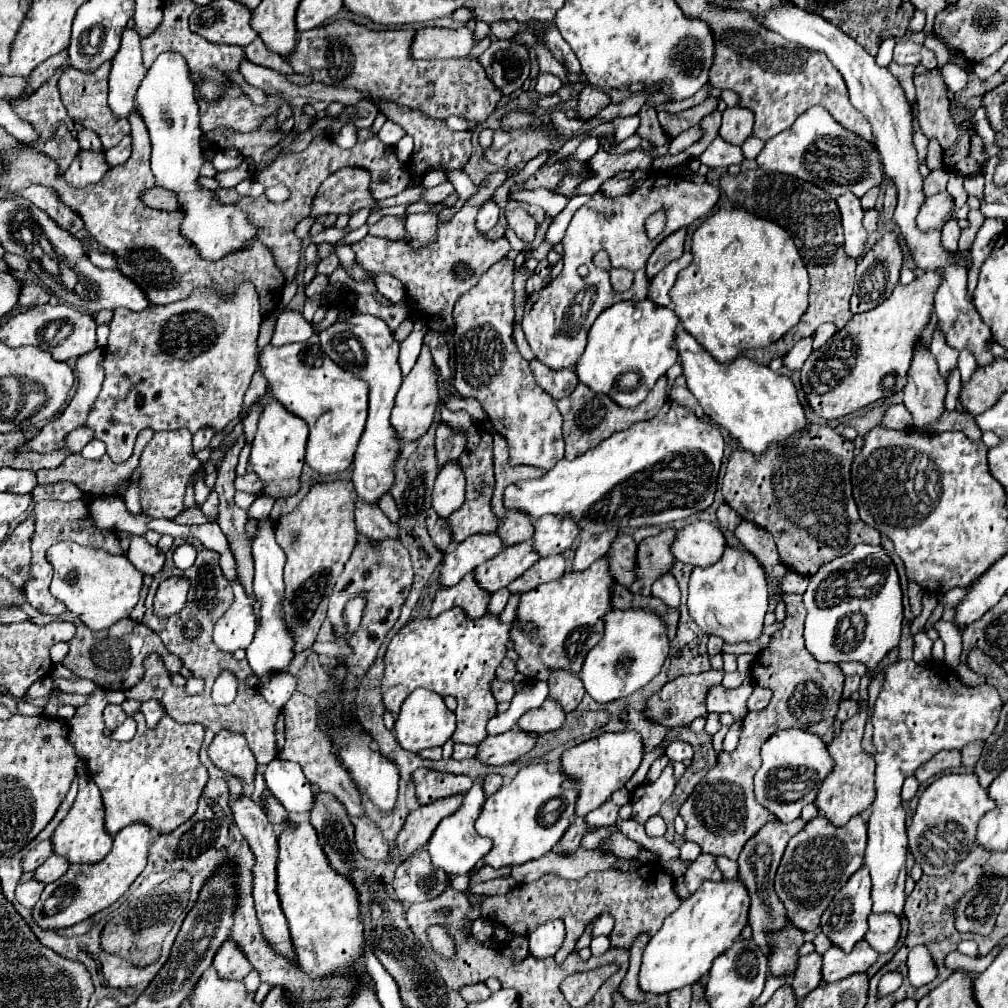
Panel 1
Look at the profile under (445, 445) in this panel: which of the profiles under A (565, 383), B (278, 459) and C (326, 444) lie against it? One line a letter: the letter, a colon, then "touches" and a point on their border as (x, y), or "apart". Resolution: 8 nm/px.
A: apart
B: apart
C: apart

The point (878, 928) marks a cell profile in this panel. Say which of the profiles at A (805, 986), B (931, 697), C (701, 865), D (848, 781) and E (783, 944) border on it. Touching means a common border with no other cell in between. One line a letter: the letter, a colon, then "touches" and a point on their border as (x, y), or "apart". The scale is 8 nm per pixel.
A: apart
B: touches (886, 912)
C: apart
D: apart
E: apart

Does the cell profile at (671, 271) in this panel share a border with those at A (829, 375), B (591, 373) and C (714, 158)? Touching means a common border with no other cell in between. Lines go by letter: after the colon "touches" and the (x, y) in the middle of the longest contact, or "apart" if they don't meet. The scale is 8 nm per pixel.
A: apart
B: touches (657, 304)
C: apart

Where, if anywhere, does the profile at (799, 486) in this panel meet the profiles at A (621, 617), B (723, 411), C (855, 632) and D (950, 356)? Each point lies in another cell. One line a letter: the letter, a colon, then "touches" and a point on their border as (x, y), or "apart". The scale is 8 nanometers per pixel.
A: apart
B: touches (772, 445)
C: touches (844, 555)
D: apart

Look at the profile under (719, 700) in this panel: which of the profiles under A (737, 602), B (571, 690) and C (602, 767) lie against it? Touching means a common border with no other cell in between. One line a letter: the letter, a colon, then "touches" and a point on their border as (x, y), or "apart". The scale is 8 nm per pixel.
A: apart
B: apart
C: apart

